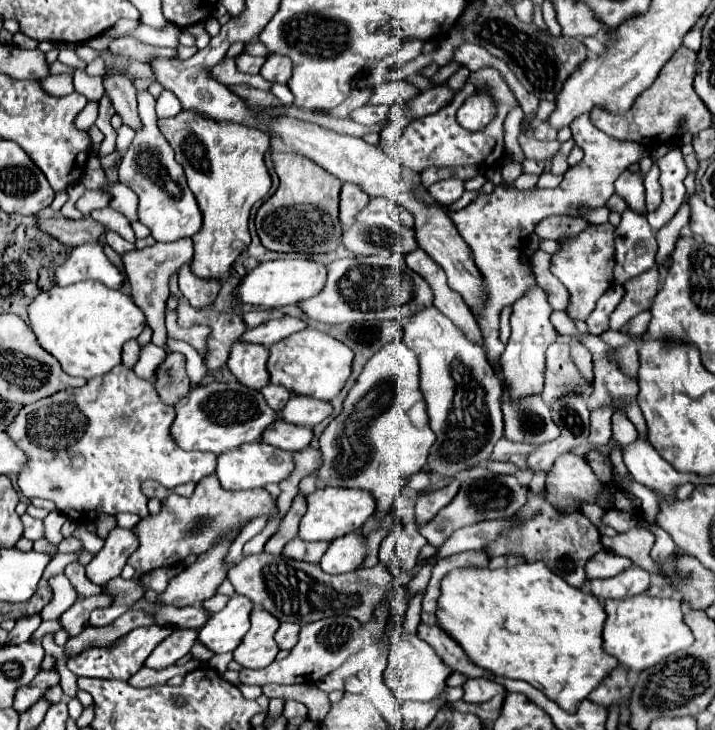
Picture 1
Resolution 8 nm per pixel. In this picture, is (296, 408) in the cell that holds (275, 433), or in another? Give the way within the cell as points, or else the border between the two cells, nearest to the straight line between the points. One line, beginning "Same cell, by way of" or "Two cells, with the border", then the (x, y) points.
Two cells, with the border (279, 415), (287, 423), (312, 428)

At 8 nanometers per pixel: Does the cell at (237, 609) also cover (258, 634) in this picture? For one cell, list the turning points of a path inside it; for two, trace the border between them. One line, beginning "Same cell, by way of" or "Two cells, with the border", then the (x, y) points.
Two cells, with the border (234, 652), (235, 649), (241, 644), (241, 641), (243, 640), (243, 637), (247, 634), (247, 631), (250, 629), (250, 612), (254, 606)

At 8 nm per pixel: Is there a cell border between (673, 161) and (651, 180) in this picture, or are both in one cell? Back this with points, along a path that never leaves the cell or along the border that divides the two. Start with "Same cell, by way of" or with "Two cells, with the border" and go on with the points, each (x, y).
Two cells, with the border (647, 214), (653, 213), (662, 201), (662, 187), (659, 183), (661, 170), (657, 167), (656, 162)

